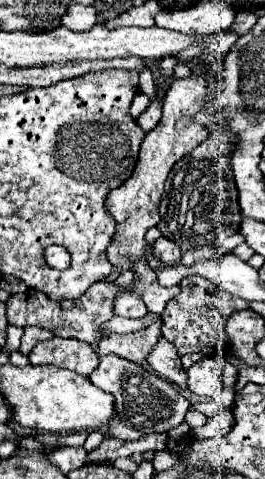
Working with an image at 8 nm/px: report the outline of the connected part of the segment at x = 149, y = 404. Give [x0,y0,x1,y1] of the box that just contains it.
[90,356,190,442]

